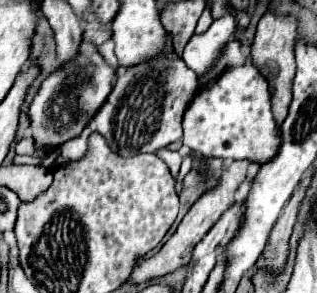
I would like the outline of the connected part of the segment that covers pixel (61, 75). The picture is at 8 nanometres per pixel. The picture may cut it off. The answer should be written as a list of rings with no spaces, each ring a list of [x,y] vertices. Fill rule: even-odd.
[[[99,53],[83,55],[69,61],[65,67],[57,69],[51,77],[47,77],[28,111],[30,130],[35,143],[39,147],[59,147],[67,139],[77,137],[87,121],[97,113],[97,109],[107,99],[113,85],[115,71],[103,61]]]

